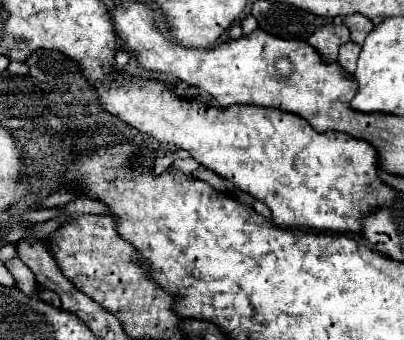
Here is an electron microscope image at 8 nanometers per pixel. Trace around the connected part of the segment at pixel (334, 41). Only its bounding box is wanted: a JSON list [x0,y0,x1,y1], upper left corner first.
[308,24,350,62]

